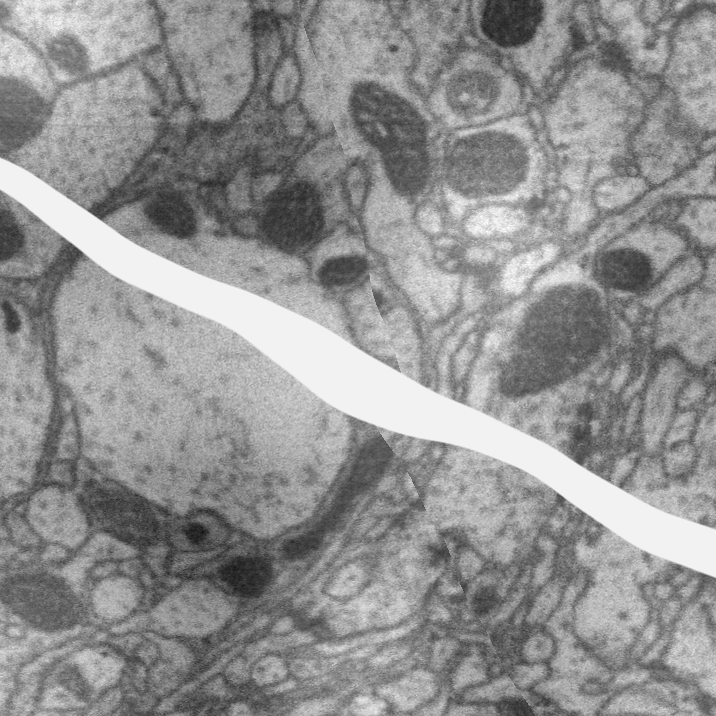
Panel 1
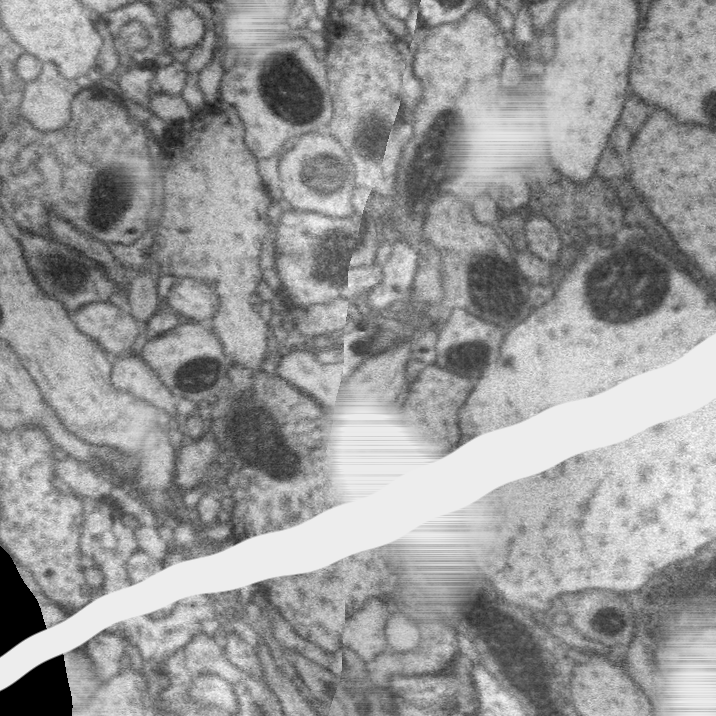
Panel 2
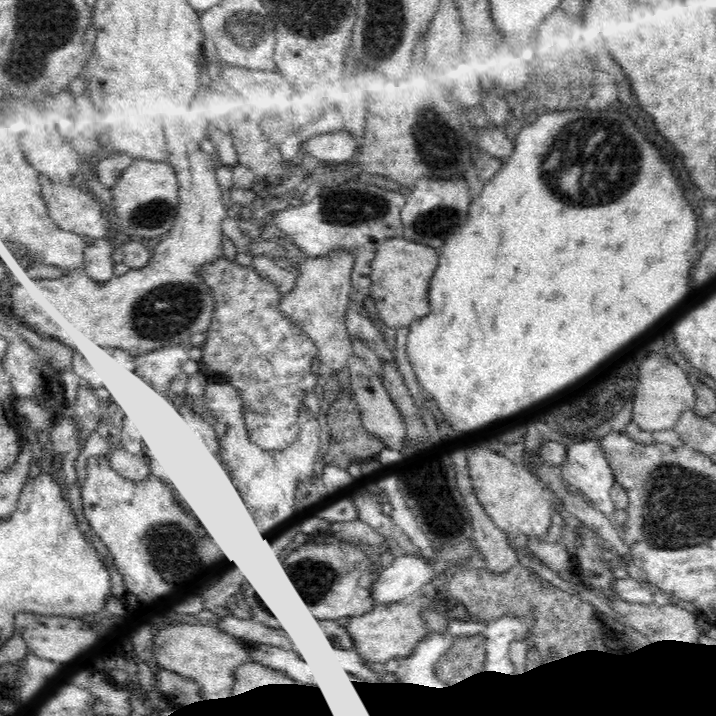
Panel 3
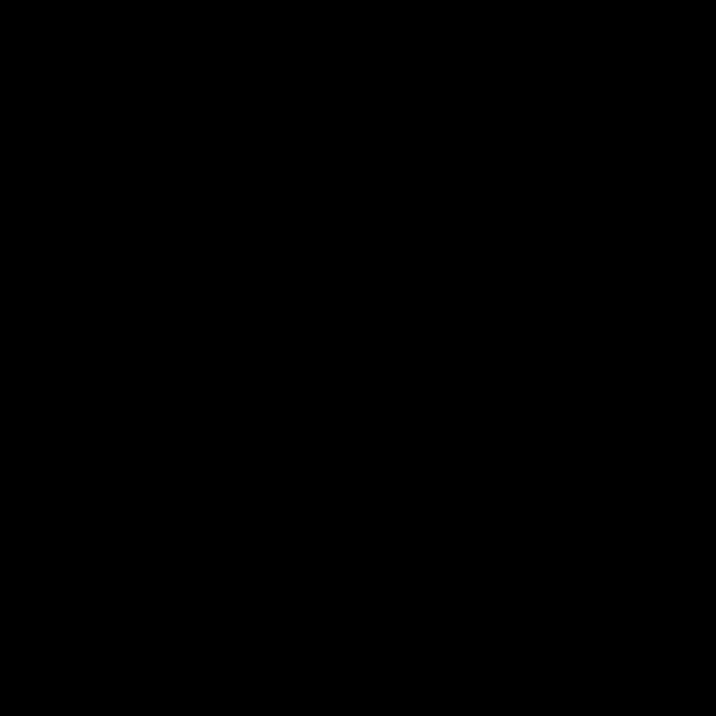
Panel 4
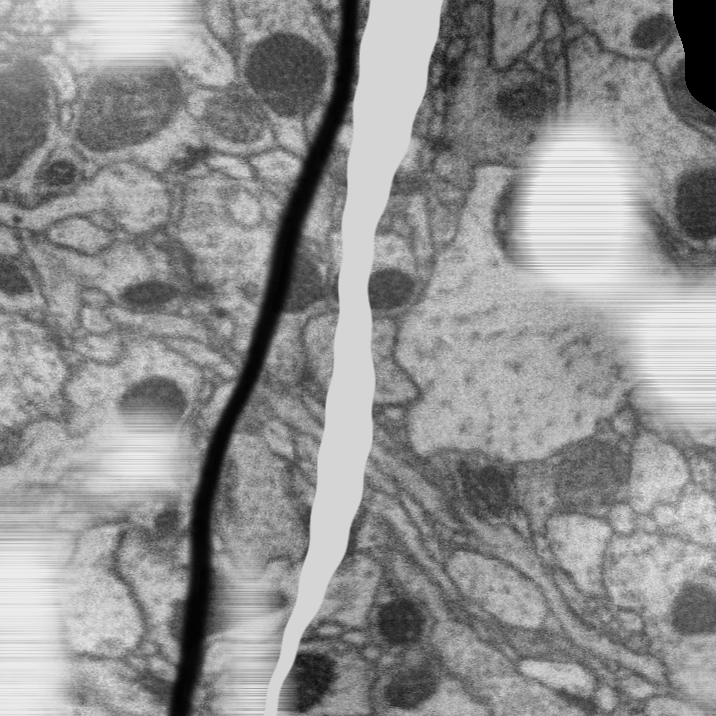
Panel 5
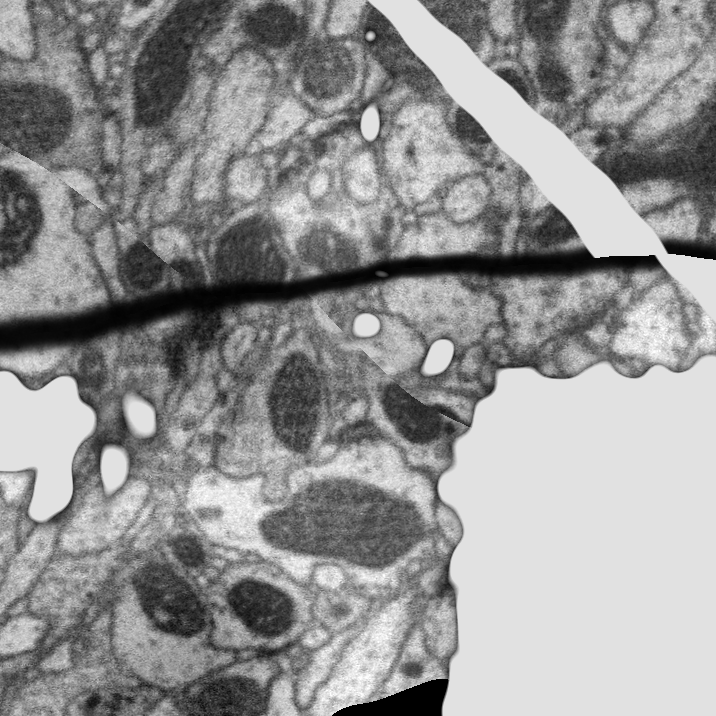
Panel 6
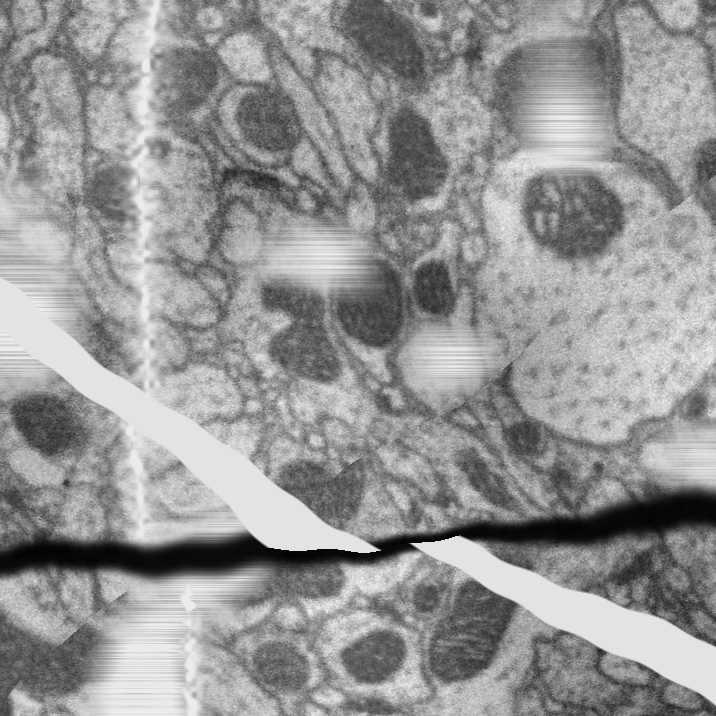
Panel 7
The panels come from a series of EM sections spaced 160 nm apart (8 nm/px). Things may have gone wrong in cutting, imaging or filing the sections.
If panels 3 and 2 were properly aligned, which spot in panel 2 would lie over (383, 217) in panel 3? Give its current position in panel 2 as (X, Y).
(426, 339)

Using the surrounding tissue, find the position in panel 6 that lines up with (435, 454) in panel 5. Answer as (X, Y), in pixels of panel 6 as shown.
(134, 376)

